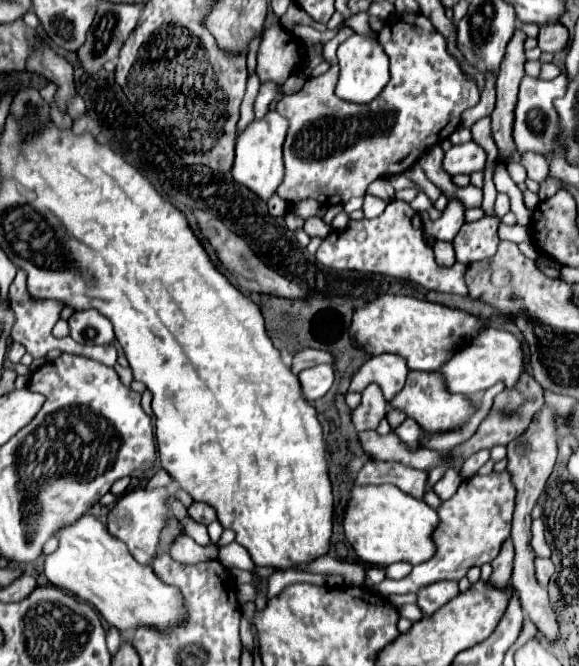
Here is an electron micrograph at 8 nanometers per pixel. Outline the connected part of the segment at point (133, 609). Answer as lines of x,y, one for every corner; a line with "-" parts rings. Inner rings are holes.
92,514
80,516
76,522
60,528
56,534
58,548
44,558
46,578
92,604
108,624
122,632
132,632
136,626
148,624
156,628
172,628
184,620
182,594
156,578
150,566
140,566
124,542
108,532
108,528

